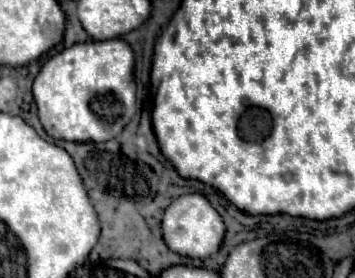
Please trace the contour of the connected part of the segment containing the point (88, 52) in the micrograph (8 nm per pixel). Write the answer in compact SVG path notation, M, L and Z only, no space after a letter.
M120 38L78 42L54 54L38 72L32 86L44 130L52 138L72 142L106 142L130 122L136 108L134 52Z

